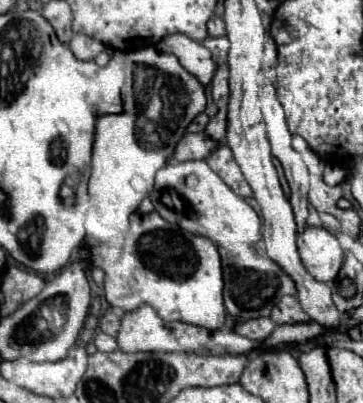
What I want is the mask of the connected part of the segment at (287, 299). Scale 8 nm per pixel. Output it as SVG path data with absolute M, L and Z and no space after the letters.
M283 296L279 300L279 304L273 308L271 320L275 324L299 324L299 322L307 322L309 316L303 312L303 308L295 296Z

